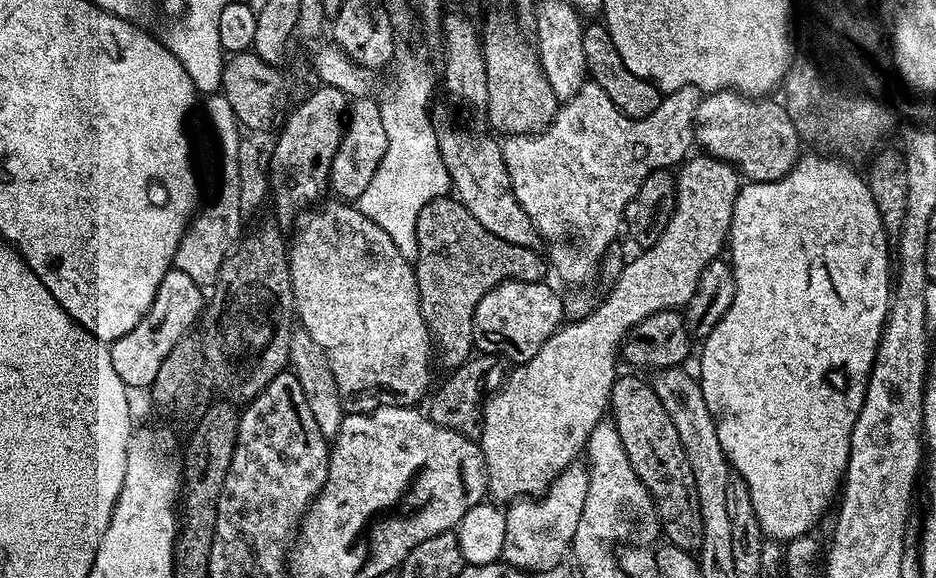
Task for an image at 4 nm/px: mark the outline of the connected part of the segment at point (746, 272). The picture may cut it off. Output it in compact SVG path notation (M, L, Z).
M828 154L812 155L816 156L801 155L790 174L780 180L745 183L736 196L726 241L736 293L734 302L730 302L730 310L726 310L718 326L714 326L714 330L710 330L710 334L703 337L704 349L700 352L700 372L698 371L702 398L706 398L706 406L710 406L710 414L718 432L718 442L722 444L722 450L733 473L744 479L748 487L760 531L765 537L781 542L811 533L812 523L823 514L824 507L831 500L833 503L841 487L844 471L848 469L850 434L862 410L872 363L876 360L878 342L884 333L884 323L888 320L888 306L892 298L890 248L888 252L890 234L884 229L867 179L861 173L859 176L852 169L853 165L843 159L833 158Z

